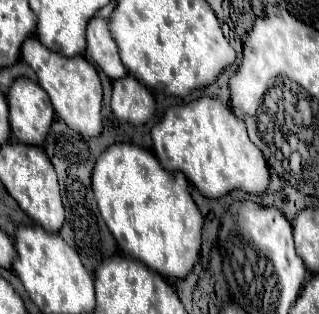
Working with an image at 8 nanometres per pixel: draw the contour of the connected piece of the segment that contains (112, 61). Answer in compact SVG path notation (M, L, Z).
M93 16L91 22L87 24L87 54L91 62L97 64L111 80L117 80L123 74L127 74L119 58L117 46L109 34L107 22L99 16Z

